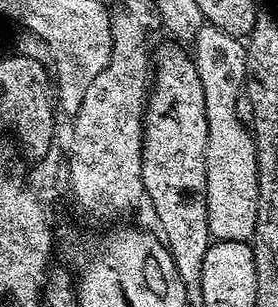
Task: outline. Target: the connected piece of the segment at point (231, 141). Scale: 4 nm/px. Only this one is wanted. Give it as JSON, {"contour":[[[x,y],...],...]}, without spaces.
{"contour":[[[205,25],[196,33],[192,40],[192,58],[196,67],[196,72],[200,75],[200,82],[204,89],[204,109],[207,115],[207,151],[206,151],[206,165],[207,165],[207,217],[208,217],[208,229],[211,236],[215,240],[223,239],[224,241],[240,241],[245,243],[253,240],[254,230],[256,229],[256,201],[258,200],[258,170],[256,169],[256,145],[254,144],[254,136],[250,134],[250,128],[242,119],[238,116],[238,103],[240,107],[240,100],[244,95],[244,88],[246,85],[246,45],[245,42],[237,35],[229,35],[224,33],[220,29]]]}

